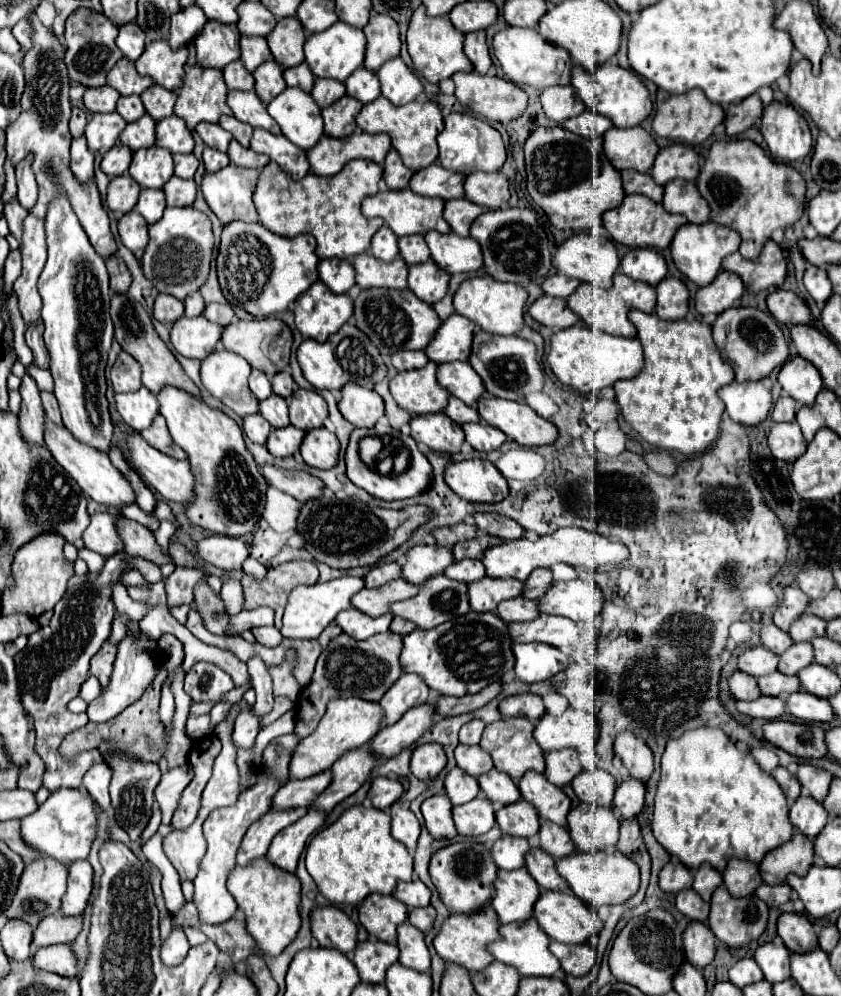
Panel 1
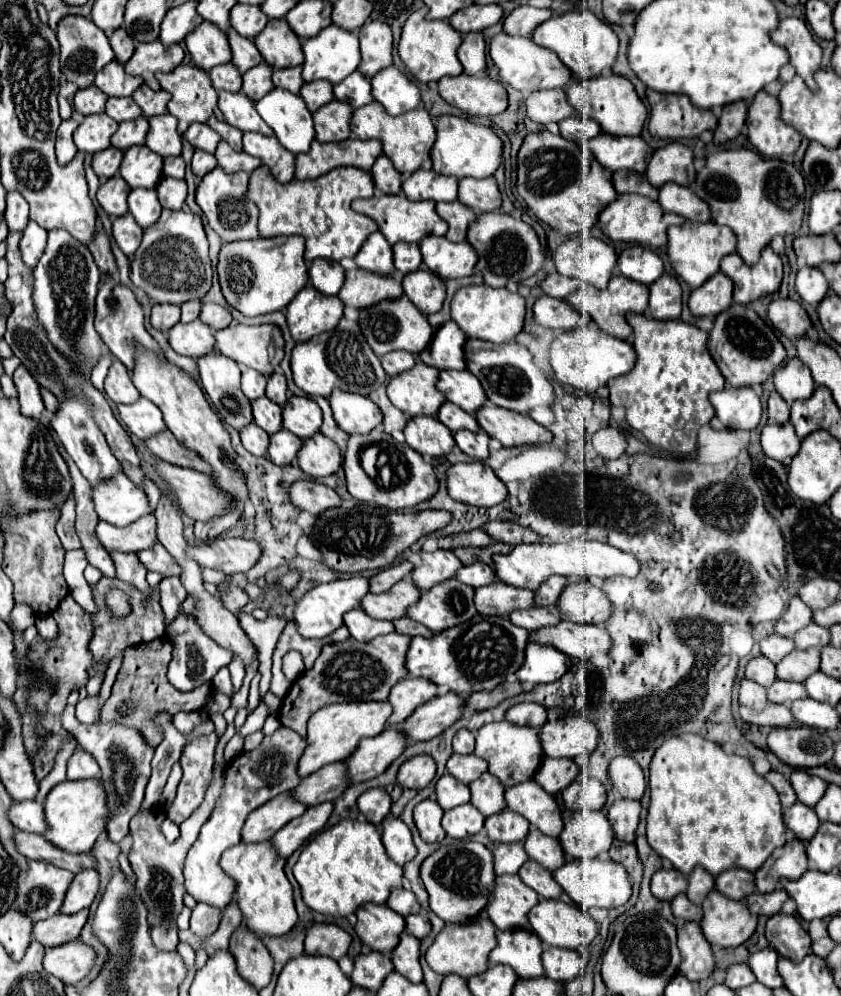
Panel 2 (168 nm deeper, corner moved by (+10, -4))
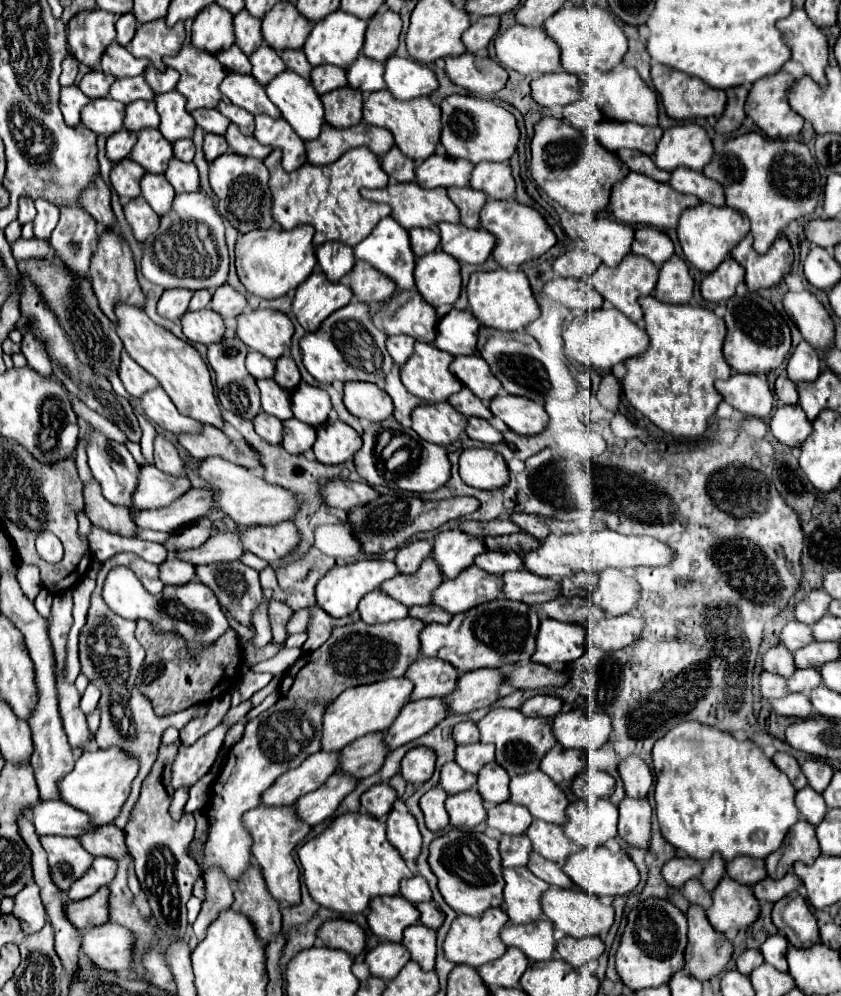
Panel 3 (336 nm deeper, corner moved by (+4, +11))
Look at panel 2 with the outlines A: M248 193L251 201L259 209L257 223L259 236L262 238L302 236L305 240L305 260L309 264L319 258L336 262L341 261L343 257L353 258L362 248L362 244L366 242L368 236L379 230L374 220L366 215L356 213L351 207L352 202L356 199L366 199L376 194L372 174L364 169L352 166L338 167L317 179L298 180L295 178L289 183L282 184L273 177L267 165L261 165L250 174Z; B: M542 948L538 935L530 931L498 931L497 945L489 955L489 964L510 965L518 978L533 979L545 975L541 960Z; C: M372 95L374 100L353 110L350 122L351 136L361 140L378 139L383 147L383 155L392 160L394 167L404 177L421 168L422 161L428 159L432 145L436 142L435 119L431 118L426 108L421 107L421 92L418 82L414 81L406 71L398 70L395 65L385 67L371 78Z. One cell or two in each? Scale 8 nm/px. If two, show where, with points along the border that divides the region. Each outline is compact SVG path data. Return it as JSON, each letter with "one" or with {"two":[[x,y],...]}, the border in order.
{"A":"one","B":"one","C":{"two":[[374,100],[393,115],[420,106]]}}

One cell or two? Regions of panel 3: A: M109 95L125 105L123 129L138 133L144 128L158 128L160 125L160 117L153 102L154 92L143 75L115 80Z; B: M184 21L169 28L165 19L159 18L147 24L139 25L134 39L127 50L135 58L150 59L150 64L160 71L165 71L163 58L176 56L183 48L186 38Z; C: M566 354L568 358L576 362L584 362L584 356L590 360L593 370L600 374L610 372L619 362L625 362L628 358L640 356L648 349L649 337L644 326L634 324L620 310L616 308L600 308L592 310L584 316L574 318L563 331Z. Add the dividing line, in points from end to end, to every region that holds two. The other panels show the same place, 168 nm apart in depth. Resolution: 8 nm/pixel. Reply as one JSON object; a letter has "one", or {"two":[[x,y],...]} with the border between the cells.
{"A":{"two":[[152,101],[137,99],[125,105]]},"B":"one","C":"one"}

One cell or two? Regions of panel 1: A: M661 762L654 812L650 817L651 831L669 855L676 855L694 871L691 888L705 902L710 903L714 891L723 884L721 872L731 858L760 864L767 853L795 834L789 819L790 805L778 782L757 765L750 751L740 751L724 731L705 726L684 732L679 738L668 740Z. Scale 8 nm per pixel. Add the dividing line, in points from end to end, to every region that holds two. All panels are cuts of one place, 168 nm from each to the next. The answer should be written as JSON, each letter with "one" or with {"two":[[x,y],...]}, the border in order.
{"A":{"two":[[694,871],[703,862],[707,862],[720,872]]}}

